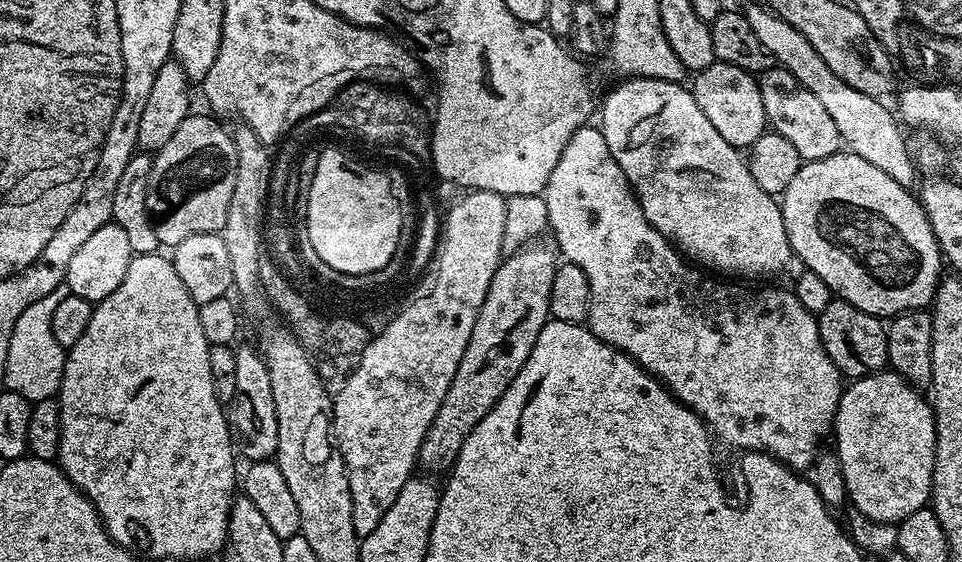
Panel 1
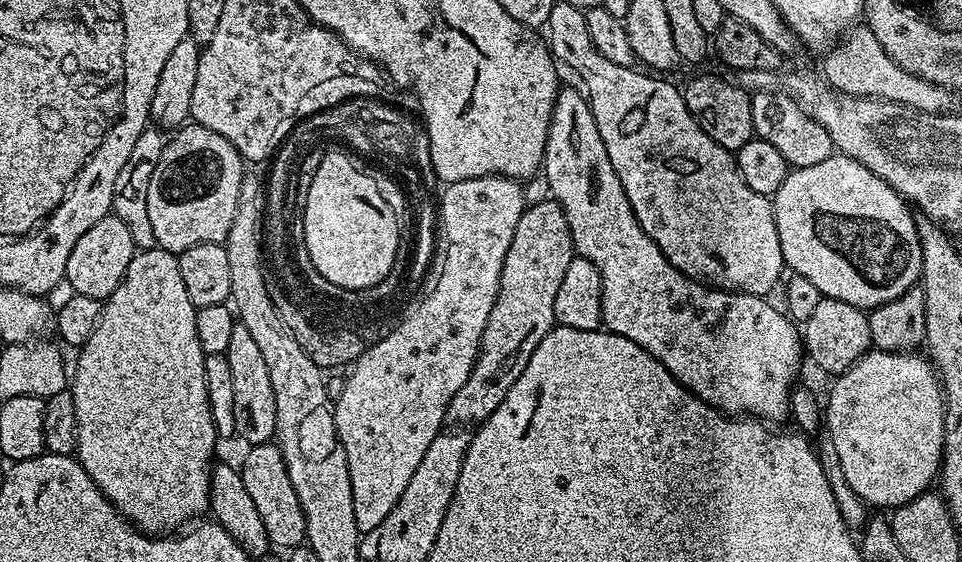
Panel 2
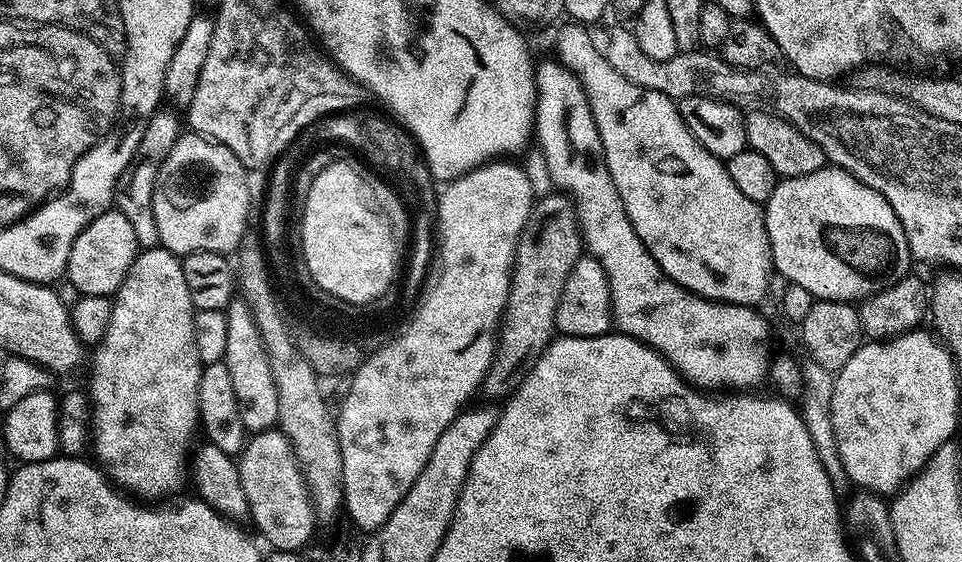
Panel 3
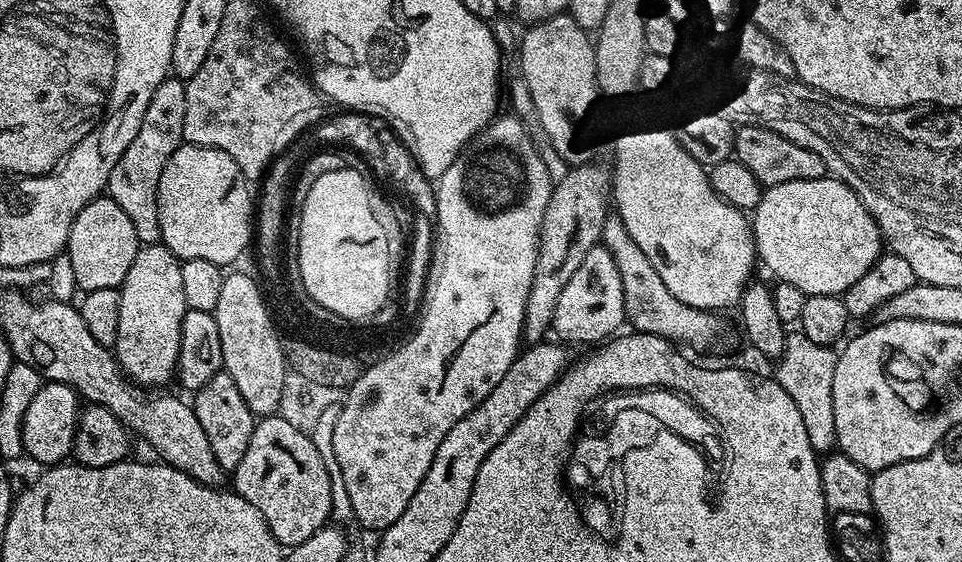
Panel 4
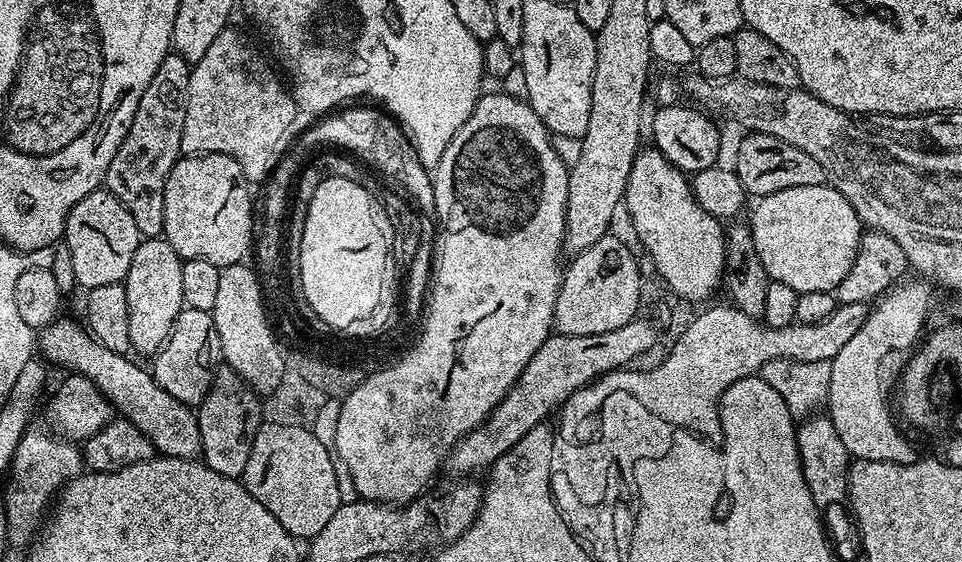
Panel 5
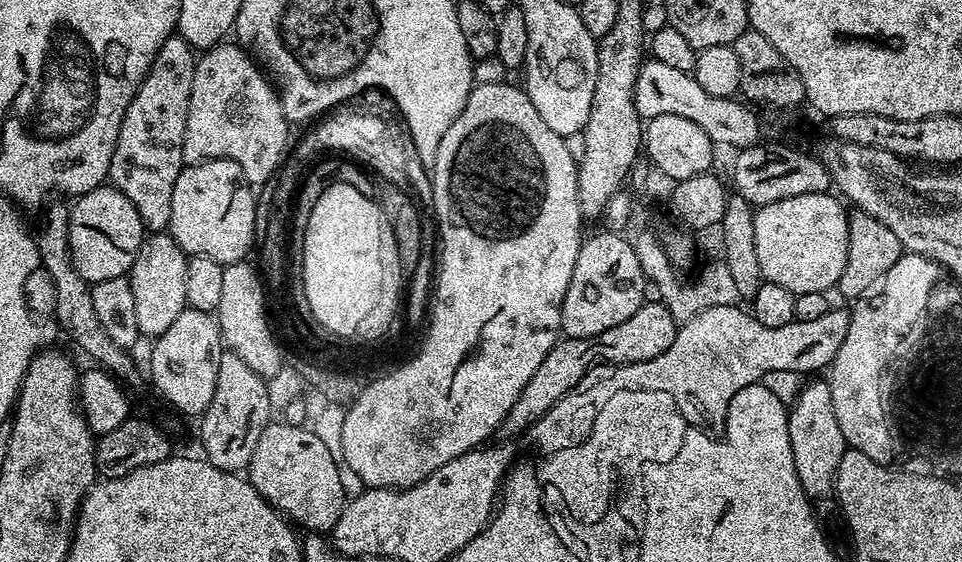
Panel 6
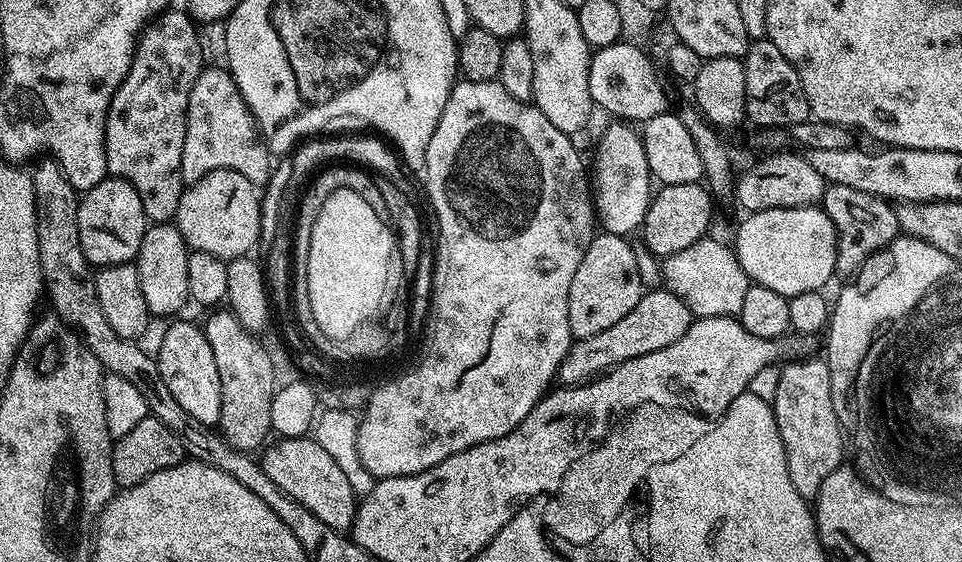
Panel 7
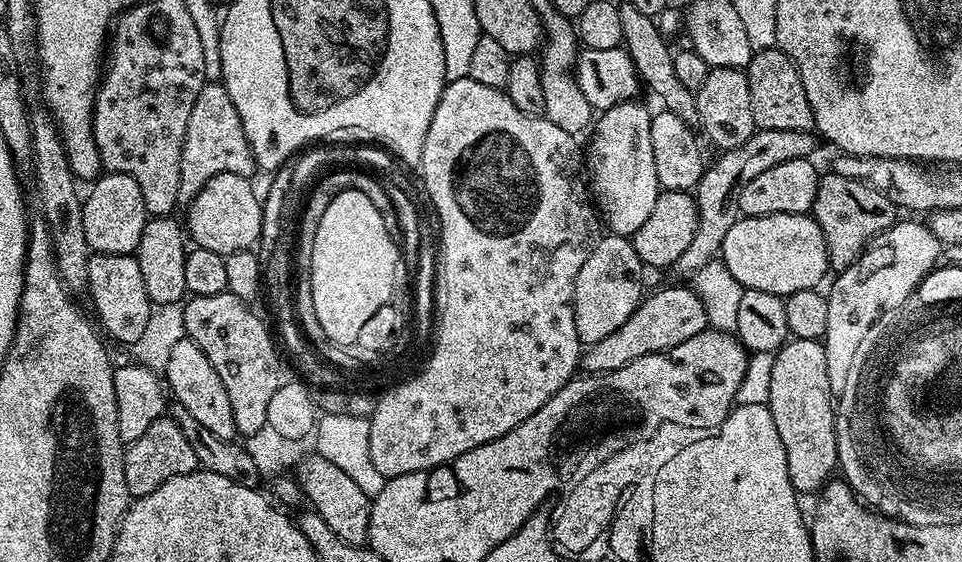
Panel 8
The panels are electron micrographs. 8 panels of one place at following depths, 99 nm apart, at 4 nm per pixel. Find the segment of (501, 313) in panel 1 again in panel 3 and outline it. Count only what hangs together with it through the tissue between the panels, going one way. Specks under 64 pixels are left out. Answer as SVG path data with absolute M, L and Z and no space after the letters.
M549 194L539 197L533 203L524 232L516 244L516 263L512 265L512 285L498 333L496 358L482 385L485 393L507 397L520 383L526 370L544 353L554 336L556 307L562 286L566 286L574 262L580 260L584 251L580 214L572 196Z

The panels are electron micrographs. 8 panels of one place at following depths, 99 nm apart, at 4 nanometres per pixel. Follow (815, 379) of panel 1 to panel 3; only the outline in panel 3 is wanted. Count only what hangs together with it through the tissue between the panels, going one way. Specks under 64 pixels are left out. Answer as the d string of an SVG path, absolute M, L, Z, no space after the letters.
M559 59L544 60L535 65L536 70L536 123L534 125L534 136L538 141L538 147L546 154L546 166L550 166L550 178L553 185L557 189L563 190L574 199L577 211L580 214L580 227L584 238L584 246L587 255L593 256L600 261L602 270L606 270L606 278L610 282L610 294L612 295L612 319L615 327L619 329L625 336L632 336L635 340L641 340L643 344L649 344L655 352L661 352L669 364L676 369L686 380L693 385L701 386L706 390L714 390L718 384L736 384L739 380L752 380L755 376L763 377L768 371L768 361L770 359L770 351L768 352L768 328L764 325L764 320L759 316L755 307L746 304L724 304L721 300L707 300L698 294L694 294L690 290L686 290L682 286L678 286L667 276L662 270L662 266L658 266L658 262L654 262L654 258L650 254L650 250L646 250L646 246L642 242L642 238L638 238L638 234L634 230L634 226L630 222L630 218L626 214L626 206L622 206L622 198L618 194L618 186L614 186L614 178L610 178L610 170L606 166L606 158L602 150L602 138L598 134L598 126L594 122L594 114L590 110L590 102L586 98L586 90L579 78L570 69L561 64Z

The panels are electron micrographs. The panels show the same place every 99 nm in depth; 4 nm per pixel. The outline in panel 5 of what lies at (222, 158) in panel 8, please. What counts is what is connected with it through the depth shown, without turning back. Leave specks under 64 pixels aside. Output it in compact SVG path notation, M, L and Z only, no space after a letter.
M229 26L218 34L218 38L214 38L213 44L206 49L206 54L202 54L202 58L198 58L196 64L191 65L192 73L190 74L190 90L186 98L186 118L182 126L182 142L180 143L180 151L184 156L202 156L206 152L217 152L218 154L226 154L230 158L234 158L234 162L238 162L238 166L242 166L242 174L253 185L263 185L269 179L276 165L289 151L288 143L292 140L292 127L296 124L296 116L298 117L298 109L292 100L291 91L286 87L285 81L275 76L270 69L264 65L264 60L258 53L252 49L252 44L240 32L235 32L235 27Z

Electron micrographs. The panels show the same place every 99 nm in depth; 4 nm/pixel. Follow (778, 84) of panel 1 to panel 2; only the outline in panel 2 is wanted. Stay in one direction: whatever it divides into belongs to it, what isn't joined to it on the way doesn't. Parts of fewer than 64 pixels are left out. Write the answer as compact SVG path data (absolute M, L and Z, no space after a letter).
M780 90L753 92L751 98L755 135L770 142L770 146L774 146L774 150L778 150L778 154L782 154L782 158L786 158L792 168L818 166L818 162L826 162L826 158L834 155L828 131L804 113L797 100Z

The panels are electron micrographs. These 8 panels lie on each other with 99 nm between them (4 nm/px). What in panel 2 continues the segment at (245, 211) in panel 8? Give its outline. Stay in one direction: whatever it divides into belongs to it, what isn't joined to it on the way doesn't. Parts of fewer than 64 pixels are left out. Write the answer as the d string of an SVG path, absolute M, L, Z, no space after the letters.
M195 122L185 123L171 133L170 139L158 158L154 178L150 178L150 190L146 194L146 210L150 214L150 226L154 230L156 247L167 252L181 253L199 244L223 244L230 234L234 212L238 210L238 194L242 190L242 178L246 174L245 161L222 134L206 130Z

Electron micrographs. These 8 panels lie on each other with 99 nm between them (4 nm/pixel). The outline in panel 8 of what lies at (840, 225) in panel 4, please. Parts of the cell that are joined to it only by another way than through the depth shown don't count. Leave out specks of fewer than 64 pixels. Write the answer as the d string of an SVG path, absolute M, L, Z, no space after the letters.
M770 214L769 216L741 216L730 226L724 239L722 261L742 288L766 290L775 296L789 296L798 290L816 288L824 275L829 275L826 238L811 214Z

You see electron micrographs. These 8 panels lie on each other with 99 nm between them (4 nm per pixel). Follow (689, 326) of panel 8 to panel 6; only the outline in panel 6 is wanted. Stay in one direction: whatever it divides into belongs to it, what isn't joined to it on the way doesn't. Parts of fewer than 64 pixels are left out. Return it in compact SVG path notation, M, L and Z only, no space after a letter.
M646 302L626 322L621 322L619 326L614 326L614 330L602 330L602 334L591 336L590 338L574 338L569 340L561 338L556 345L542 358L542 366L534 370L534 378L526 382L518 402L510 406L510 414L504 419L502 432L508 436L516 436L520 431L527 429L536 423L538 418L542 418L569 392L581 387L584 375L601 360L606 366L623 366L626 364L637 364L646 362L650 358L658 358L662 350L670 350L670 342L674 342L678 323L661 302Z

